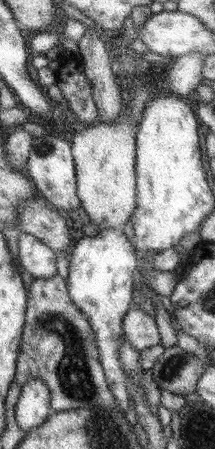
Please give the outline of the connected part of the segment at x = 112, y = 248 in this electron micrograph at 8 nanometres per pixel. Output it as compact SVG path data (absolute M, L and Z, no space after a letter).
M109 227L99 230L96 236L84 235L73 246L66 279L67 291L72 302L82 310L90 320L91 327L94 328L100 363L118 407L123 412L129 410L130 395L127 390L126 372L123 371L121 359L118 358L118 346L121 346L122 336L125 334L122 330L125 312L129 310L133 298L133 282L136 282L135 266L137 266L137 256L123 228Z

